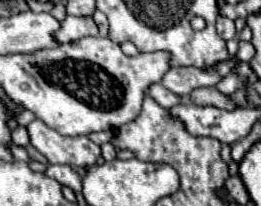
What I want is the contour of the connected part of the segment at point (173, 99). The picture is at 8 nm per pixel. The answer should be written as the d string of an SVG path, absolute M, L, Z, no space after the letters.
M151 84L151 88L147 90L147 94L149 94L159 106L163 106L163 108L171 108L171 106L175 106L175 104L181 102L179 96L175 96L175 94L169 92L167 88L163 88L161 84Z

